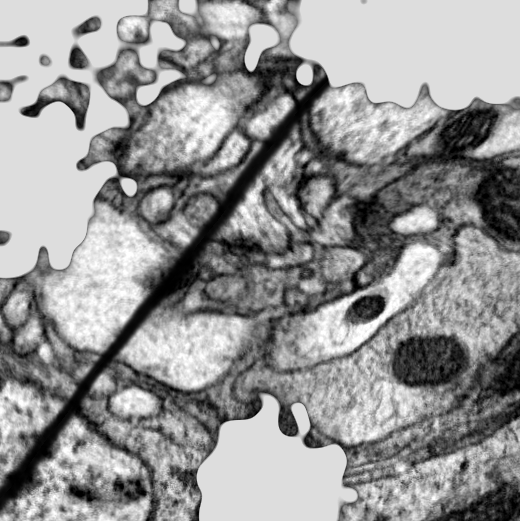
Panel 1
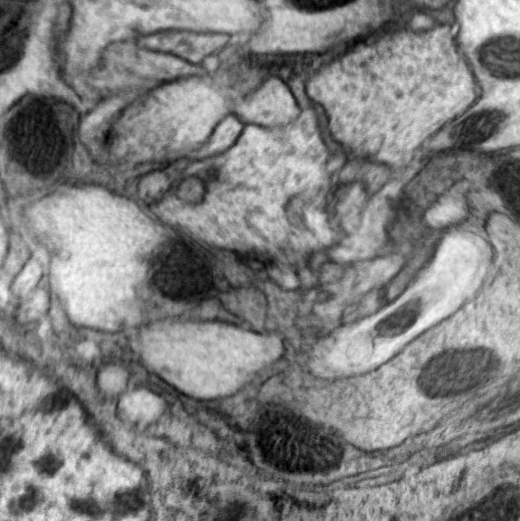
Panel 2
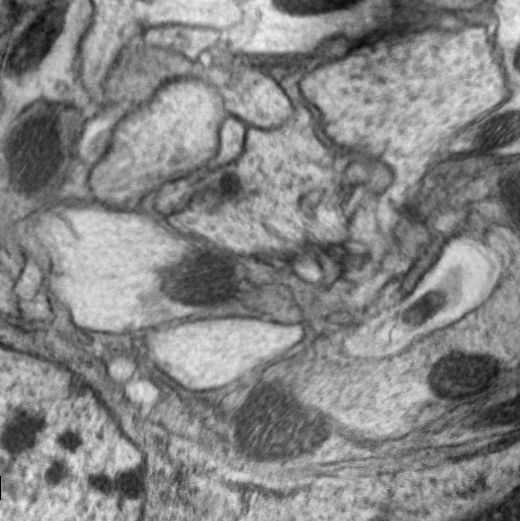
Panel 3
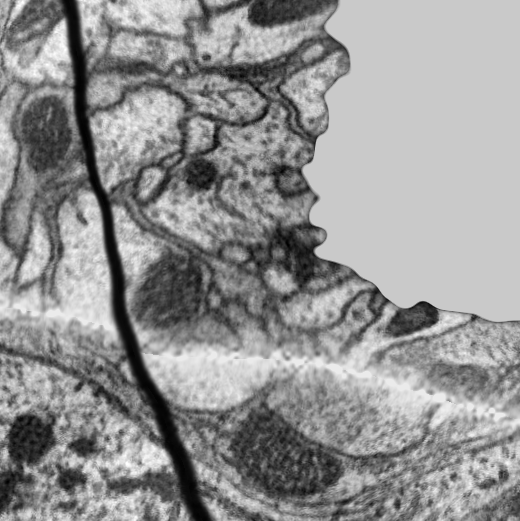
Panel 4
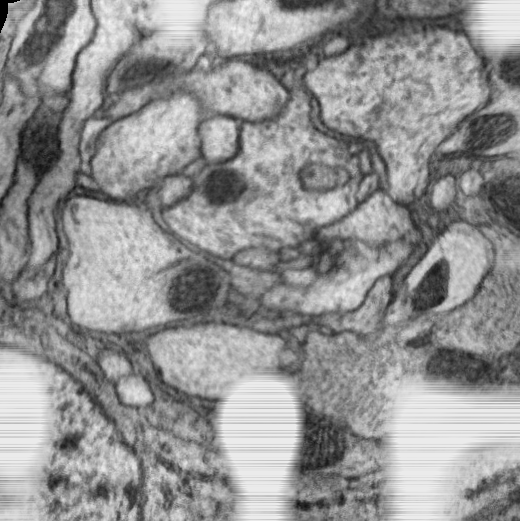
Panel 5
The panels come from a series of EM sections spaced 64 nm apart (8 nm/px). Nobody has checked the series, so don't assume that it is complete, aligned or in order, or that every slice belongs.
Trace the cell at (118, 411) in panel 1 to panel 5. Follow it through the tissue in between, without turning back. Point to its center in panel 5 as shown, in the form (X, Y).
(134, 391)

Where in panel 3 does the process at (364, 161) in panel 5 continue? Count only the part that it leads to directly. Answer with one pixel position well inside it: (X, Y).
(358, 175)

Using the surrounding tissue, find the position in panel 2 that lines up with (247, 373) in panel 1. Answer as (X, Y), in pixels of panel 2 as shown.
(262, 387)

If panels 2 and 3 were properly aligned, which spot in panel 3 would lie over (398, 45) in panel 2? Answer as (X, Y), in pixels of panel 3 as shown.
(419, 47)

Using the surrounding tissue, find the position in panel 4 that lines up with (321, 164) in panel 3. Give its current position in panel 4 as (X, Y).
(299, 155)

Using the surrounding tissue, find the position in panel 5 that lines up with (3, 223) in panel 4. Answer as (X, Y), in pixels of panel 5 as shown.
(2, 217)

